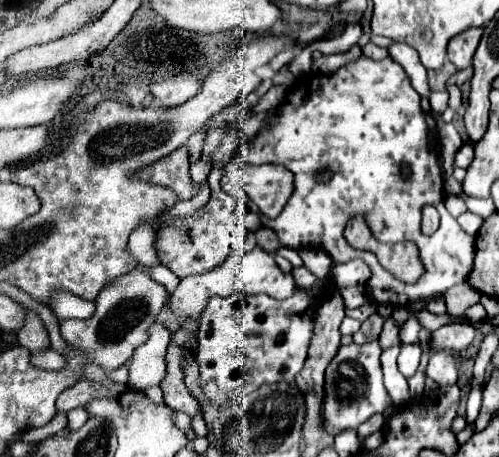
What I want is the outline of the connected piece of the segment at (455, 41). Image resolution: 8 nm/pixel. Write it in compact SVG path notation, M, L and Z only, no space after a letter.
M469 29L465 33L459 33L457 37L453 37L447 45L447 57L449 61L457 67L457 69L467 69L471 67L471 59L473 53L479 45L483 29Z

